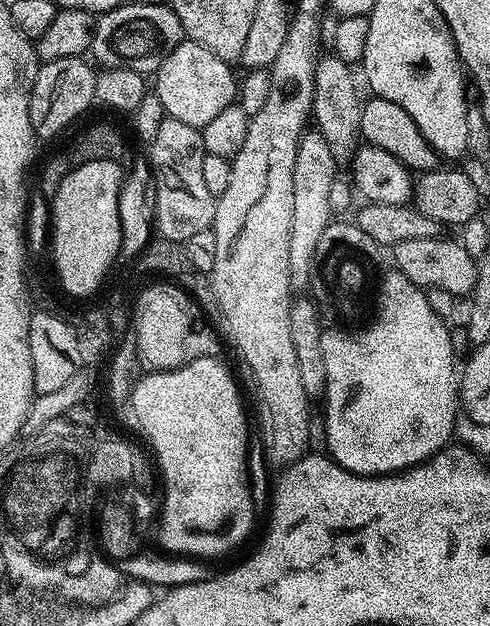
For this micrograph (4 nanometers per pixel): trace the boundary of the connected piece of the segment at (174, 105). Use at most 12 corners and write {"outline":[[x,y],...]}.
{"outline":[[183,39],[158,65],[166,117],[202,130],[235,104],[231,62]]}

